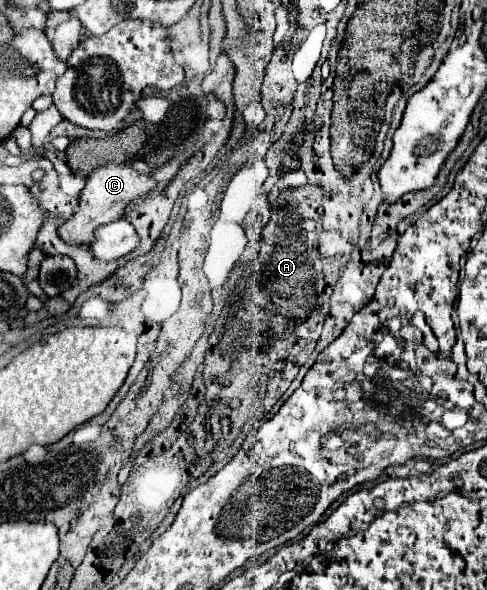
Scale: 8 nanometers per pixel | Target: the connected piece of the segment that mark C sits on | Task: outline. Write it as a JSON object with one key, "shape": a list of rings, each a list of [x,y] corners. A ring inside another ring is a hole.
{"shape":[[[104,164],[104,166],[98,166],[86,180],[86,186],[84,186],[84,190],[80,194],[78,212],[74,212],[72,218],[68,218],[58,228],[58,236],[68,244],[88,244],[88,240],[92,238],[94,228],[98,228],[100,224],[108,224],[112,220],[118,220],[128,202],[142,196],[142,192],[150,192],[152,188],[156,188],[156,182],[150,176],[136,172],[128,164]]]}

